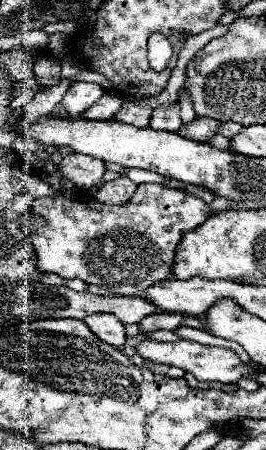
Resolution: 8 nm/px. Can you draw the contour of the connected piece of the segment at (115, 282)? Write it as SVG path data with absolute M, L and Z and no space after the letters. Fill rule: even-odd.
M140 184L130 204L126 206L108 206L90 196L90 192L72 188L34 200L30 216L22 216L22 226L30 234L30 244L38 256L38 270L58 274L60 278L80 278L86 284L96 284L112 294L142 296L148 287L170 278L174 252L182 234L206 222L206 218L210 216L210 208L200 198L190 196L182 190L172 190L162 184ZM30 216L40 216L44 220L44 226L26 228L32 226L30 222L26 222L26 218Z

